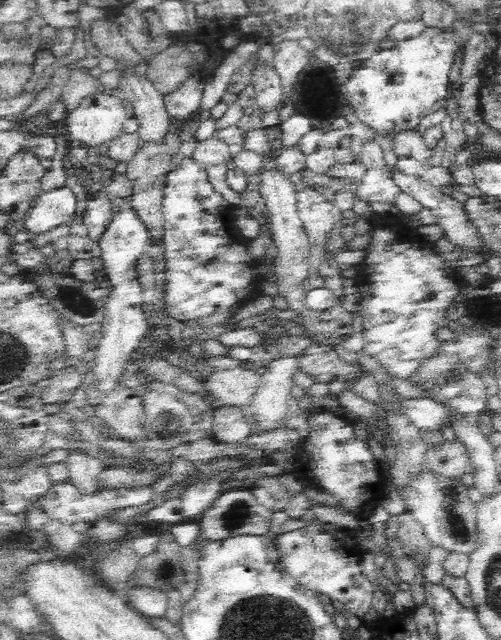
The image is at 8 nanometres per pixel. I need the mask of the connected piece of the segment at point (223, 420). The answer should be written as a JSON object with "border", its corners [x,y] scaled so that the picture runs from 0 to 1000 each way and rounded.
{"border":[[[481,636],[431,638],[417,684],[437,691],[481,694],[501,681],[501,663],[491,658]]]}

